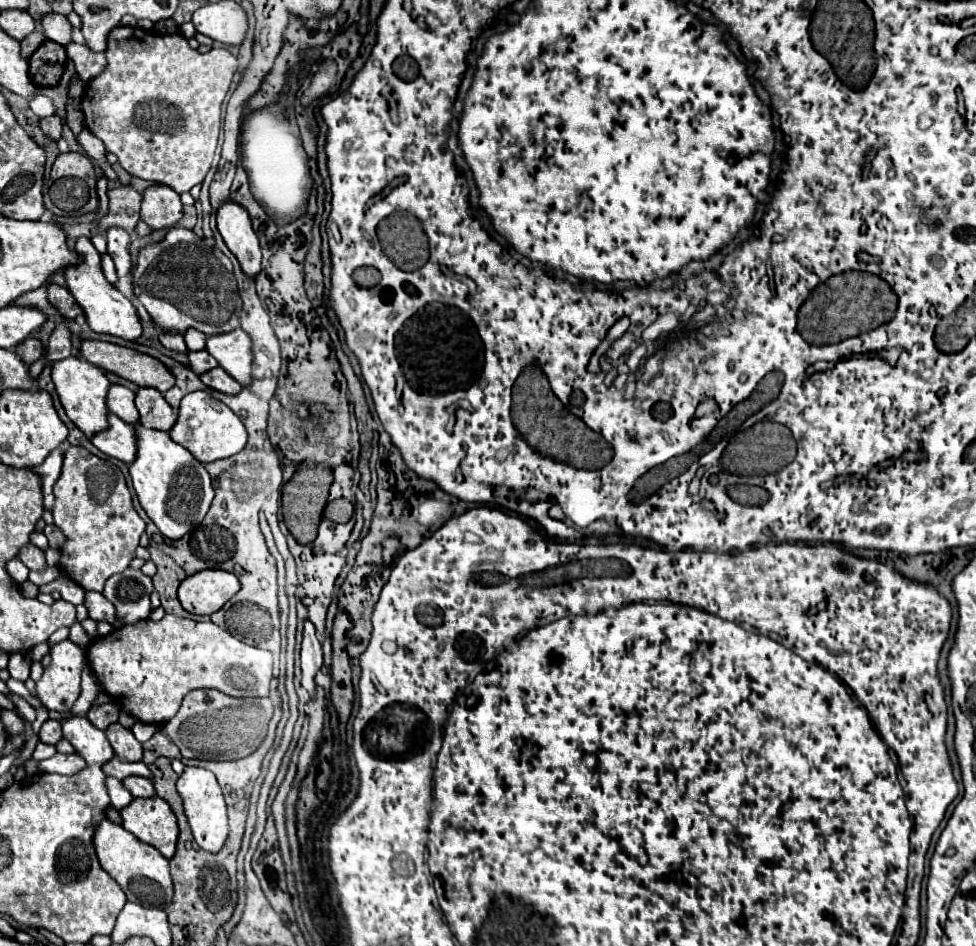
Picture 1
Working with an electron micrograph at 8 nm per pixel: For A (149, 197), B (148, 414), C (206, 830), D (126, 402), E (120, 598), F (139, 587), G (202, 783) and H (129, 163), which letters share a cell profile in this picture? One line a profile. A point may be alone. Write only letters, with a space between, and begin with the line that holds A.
A
B
C G
D
E F
H

